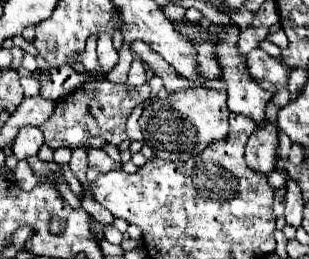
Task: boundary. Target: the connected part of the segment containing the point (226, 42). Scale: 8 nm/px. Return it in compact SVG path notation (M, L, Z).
M230 21L228 25L218 25L214 31L214 59L218 61L218 65L222 69L222 79L228 85L228 89L226 89L228 91L228 107L232 113L242 113L242 115L254 119L256 123L264 123L264 109L266 109L266 103L272 99L272 93L262 89L256 83L256 79L248 73L246 61L238 53L238 35L240 35L240 29L234 21Z

